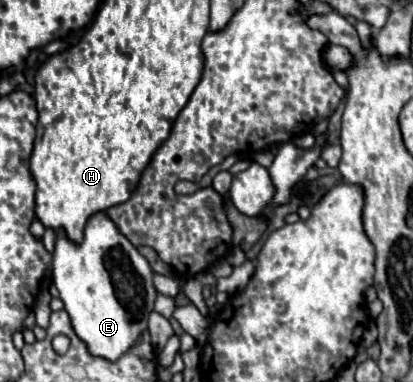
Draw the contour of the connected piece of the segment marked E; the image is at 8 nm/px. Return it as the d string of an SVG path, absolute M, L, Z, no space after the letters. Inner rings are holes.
M94 214L84 230L84 242L74 246L62 232L56 234L56 250L52 256L52 282L60 292L60 300L70 316L72 328L76 336L88 346L92 356L104 358L108 362L116 362L124 356L132 346L140 344L140 336L148 330L148 316L154 312L156 288L154 288L154 272L144 256L130 244L126 236L122 236L116 224L104 214Z

